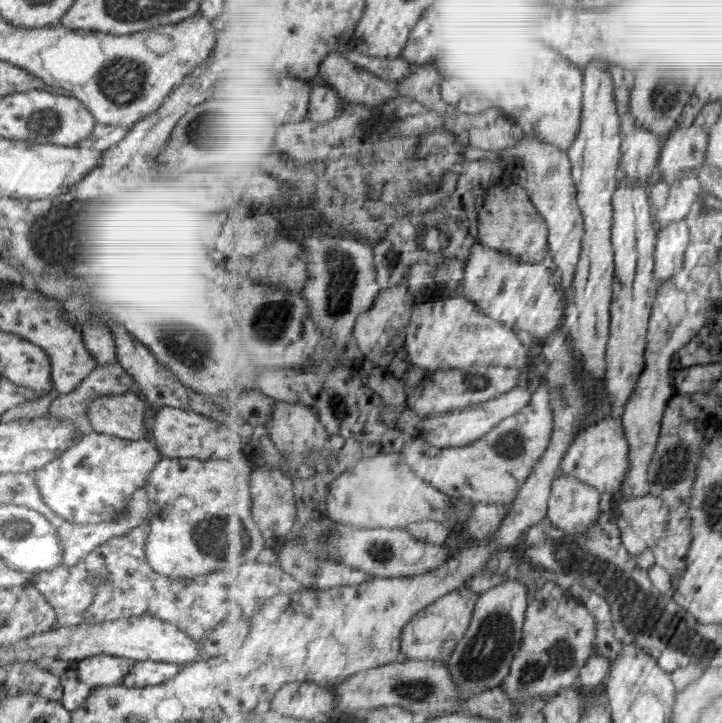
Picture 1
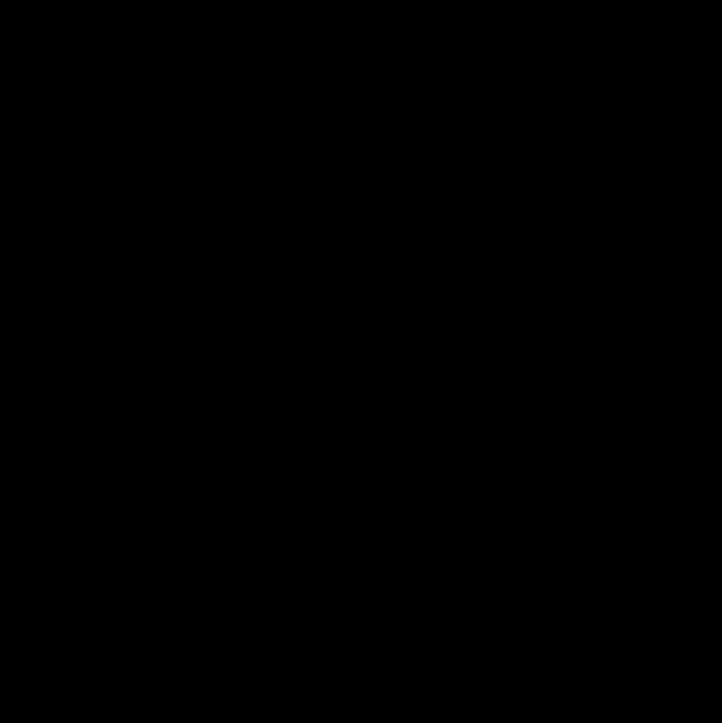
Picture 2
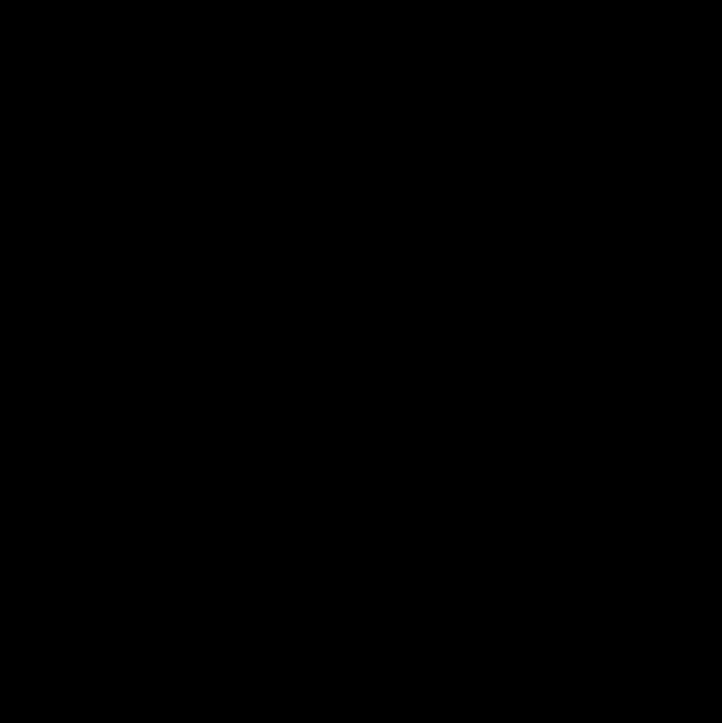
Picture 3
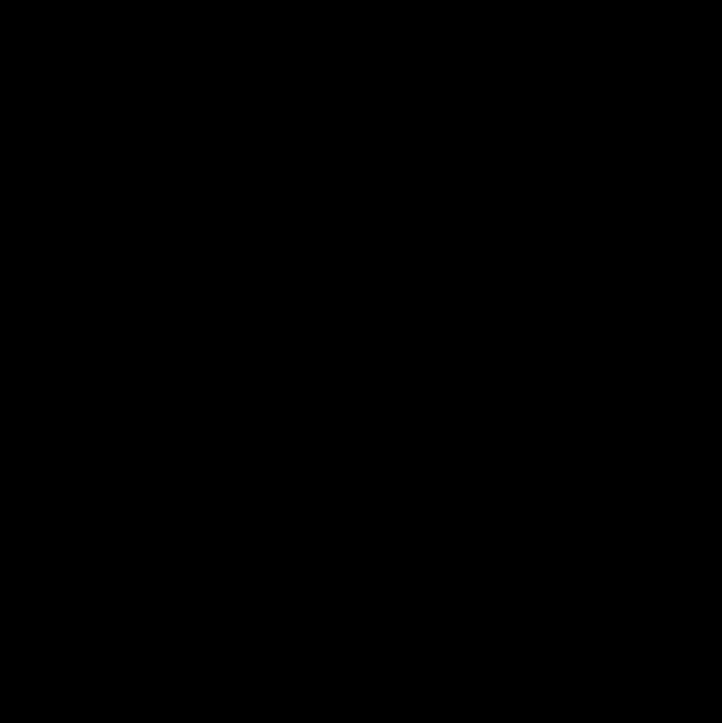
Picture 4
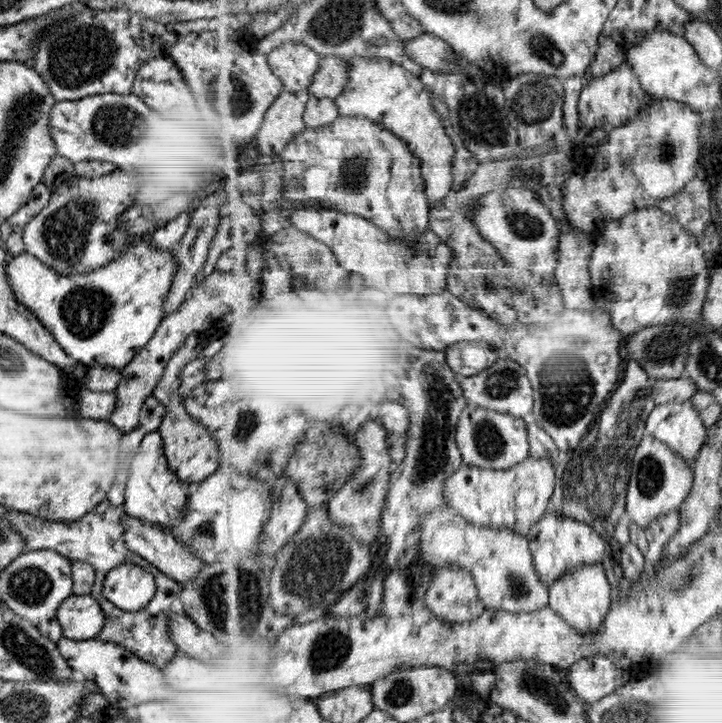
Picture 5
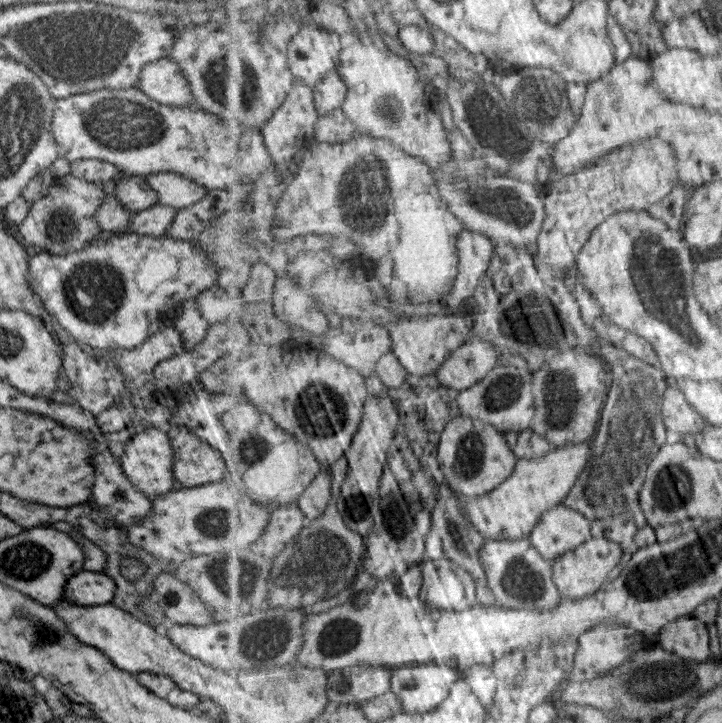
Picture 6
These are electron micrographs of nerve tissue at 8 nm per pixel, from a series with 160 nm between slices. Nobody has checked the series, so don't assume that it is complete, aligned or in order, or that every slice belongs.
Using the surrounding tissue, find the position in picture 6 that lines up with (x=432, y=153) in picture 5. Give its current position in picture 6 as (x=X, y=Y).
(x=439, y=149)

